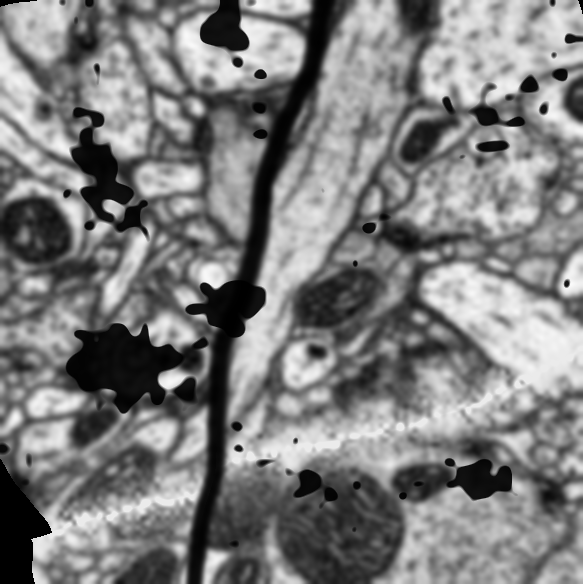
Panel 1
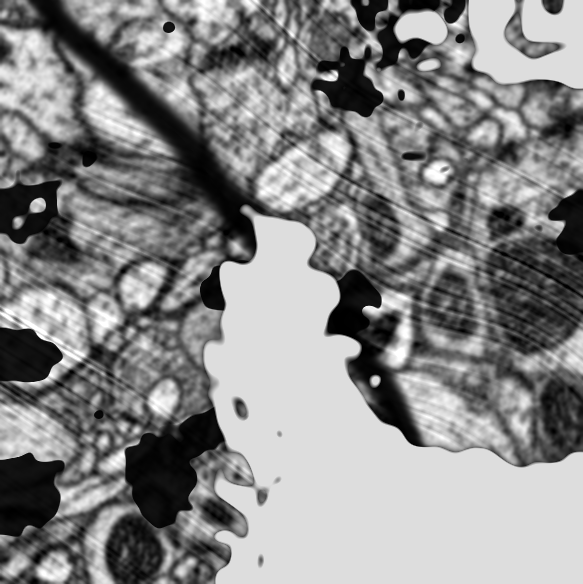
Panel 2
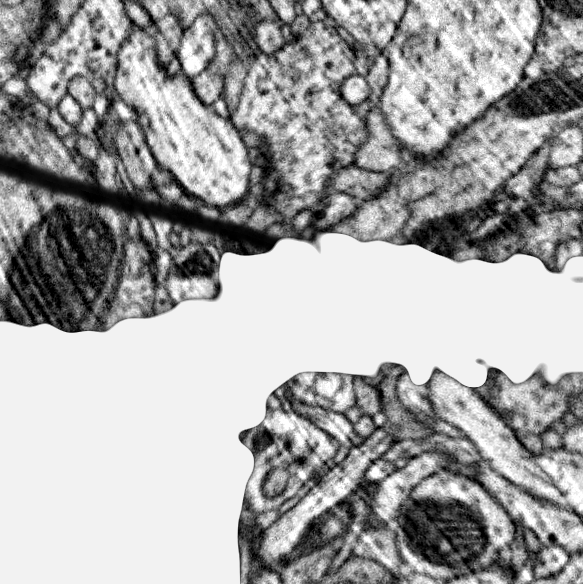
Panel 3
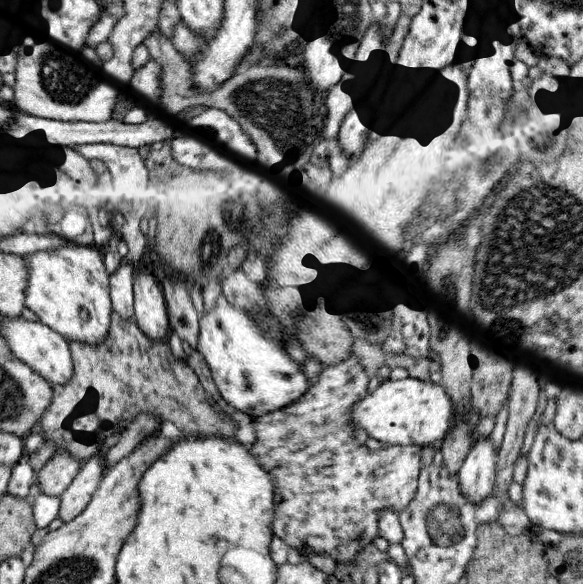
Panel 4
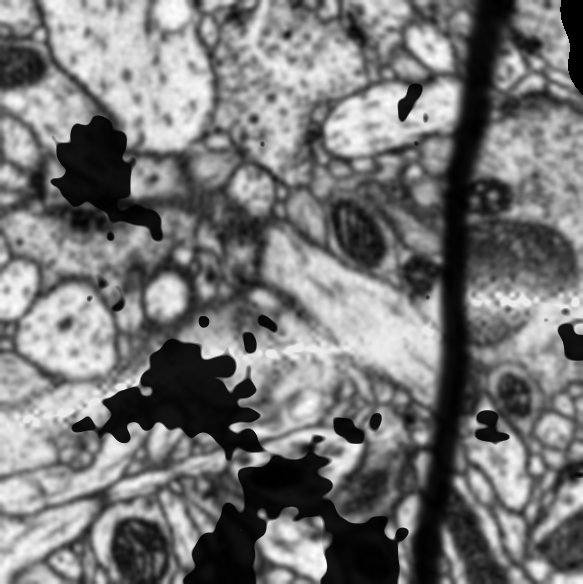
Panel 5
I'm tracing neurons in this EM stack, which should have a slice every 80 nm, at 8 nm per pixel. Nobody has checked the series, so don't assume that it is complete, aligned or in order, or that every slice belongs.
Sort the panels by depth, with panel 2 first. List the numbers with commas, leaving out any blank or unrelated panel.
2, 4, 5, 3, 1

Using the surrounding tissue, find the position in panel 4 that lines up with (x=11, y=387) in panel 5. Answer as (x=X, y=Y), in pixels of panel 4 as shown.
(x=6, y=262)

